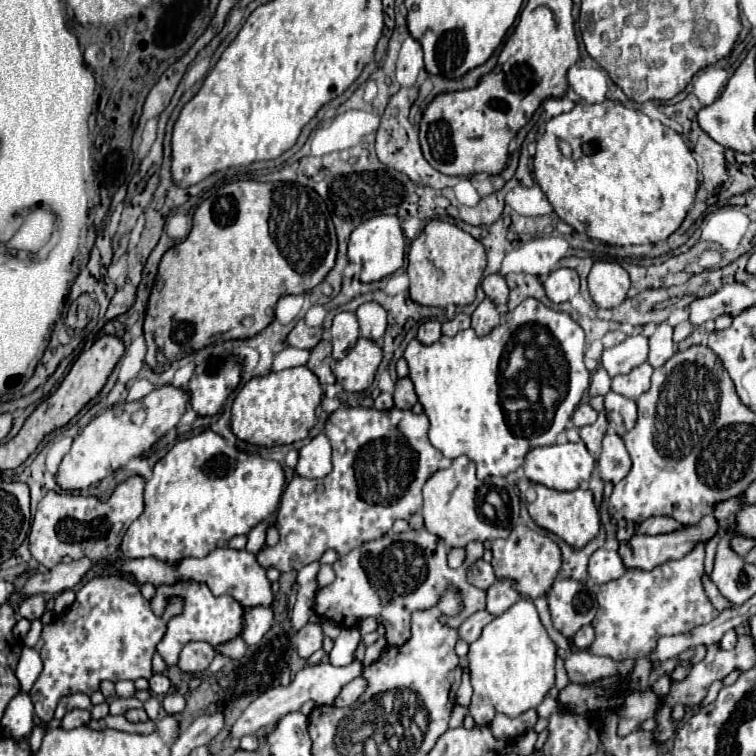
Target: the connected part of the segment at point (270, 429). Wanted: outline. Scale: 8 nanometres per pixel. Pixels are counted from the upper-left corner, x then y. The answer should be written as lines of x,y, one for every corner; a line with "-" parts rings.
291,367
279,373
269,373
263,377
253,377
237,393
233,401
231,429
247,443
259,447
289,445
301,441
309,435
315,425
315,407
323,397
319,379
307,367

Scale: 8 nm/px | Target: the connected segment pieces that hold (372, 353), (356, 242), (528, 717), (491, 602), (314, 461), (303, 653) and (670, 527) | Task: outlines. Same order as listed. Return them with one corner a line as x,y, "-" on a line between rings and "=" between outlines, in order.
359,337
355,347
335,363
337,383
345,391
363,391
373,383
375,371
383,359
383,351
375,341
=
377,215
363,221
349,237
347,257
349,263
359,267
357,279
363,283
373,283
395,273
405,261
405,239
403,239
399,219
395,215
=
529,709
519,717
507,717
503,713
497,713
495,719
489,723
489,727
497,739
513,741
519,735
523,735
525,731
533,729
535,723
537,723
537,713
535,713
535,709
=
497,579
487,589
487,611
493,615
505,613
511,605
515,605
521,599
521,593
515,589
515,581
509,579
=
319,433
305,447
299,449
299,463
295,471
307,479
325,477
331,471
331,443
325,433
=
307,623
297,633
297,653
303,659
309,659
317,649
321,649
323,643
323,631
319,623
=
649,517
637,525
637,533
643,533
643,535
663,535
663,533
673,533
681,529
685,527
671,517

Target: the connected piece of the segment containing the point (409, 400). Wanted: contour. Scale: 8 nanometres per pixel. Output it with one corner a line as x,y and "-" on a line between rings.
403,377
395,383
393,401
395,401
397,409
411,409
417,403
417,395
415,395
415,389
413,389
413,383
409,377

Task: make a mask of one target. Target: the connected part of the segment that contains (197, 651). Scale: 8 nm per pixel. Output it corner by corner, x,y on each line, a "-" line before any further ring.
193,641
183,647
177,665
189,673
201,673
211,665
213,657
215,657
213,645
209,645
205,641

